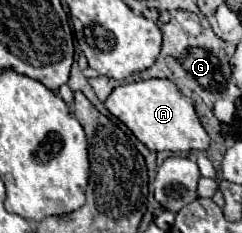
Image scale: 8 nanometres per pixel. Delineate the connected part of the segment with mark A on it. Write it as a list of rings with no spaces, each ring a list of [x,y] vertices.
[[[146,79],[118,85],[104,101],[106,109],[118,117],[150,151],[206,151],[210,137],[196,117],[194,105],[168,79]]]

